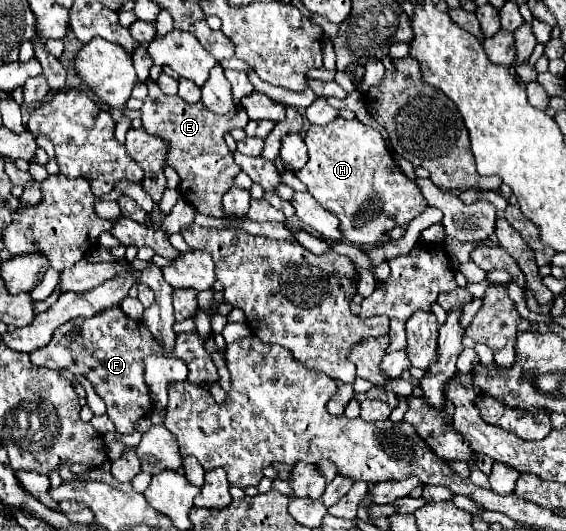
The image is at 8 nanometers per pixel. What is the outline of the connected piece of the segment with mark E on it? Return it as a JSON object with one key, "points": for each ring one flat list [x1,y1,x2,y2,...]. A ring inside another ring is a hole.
{"points":[[224,71,226,79,232,85,232,95,236,103,236,113,234,115,216,115,208,111,202,103,188,105,184,99,178,99,178,95,164,95,156,81,148,79,148,97,144,99,142,105,142,127,148,133,162,135,164,139,170,141,170,151,166,163,178,173,180,177,180,195,196,207,196,211,210,215,210,217,224,217,222,213,222,195,232,187,234,177,240,173,240,167,234,163,232,153,226,147,224,135,230,133,236,127,246,127,248,115,246,109,242,107,242,97,250,95,254,91,254,85,250,83,248,75,244,71]]}

